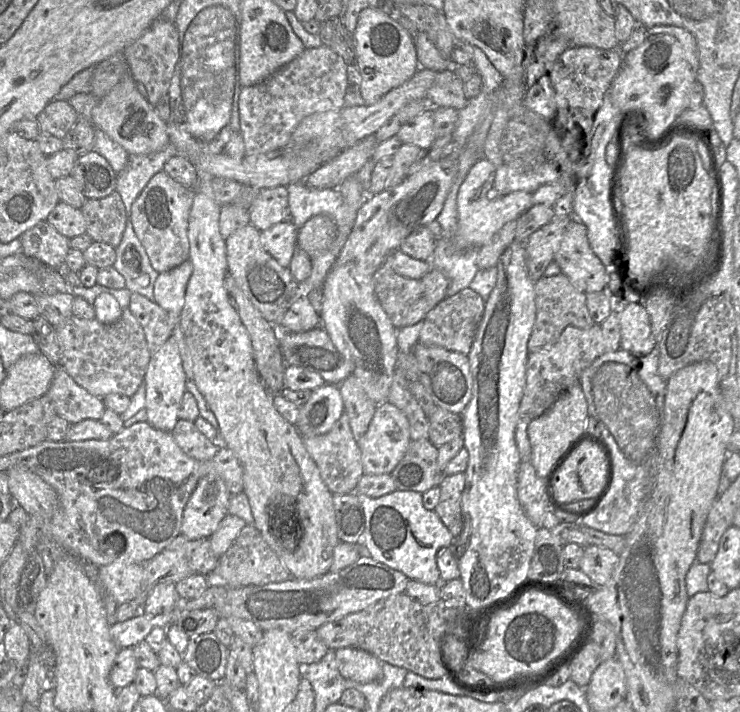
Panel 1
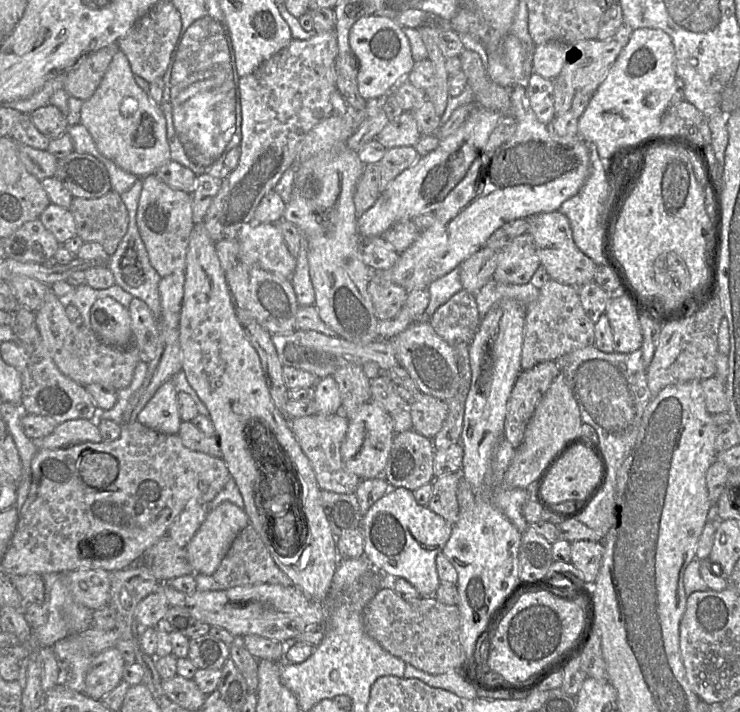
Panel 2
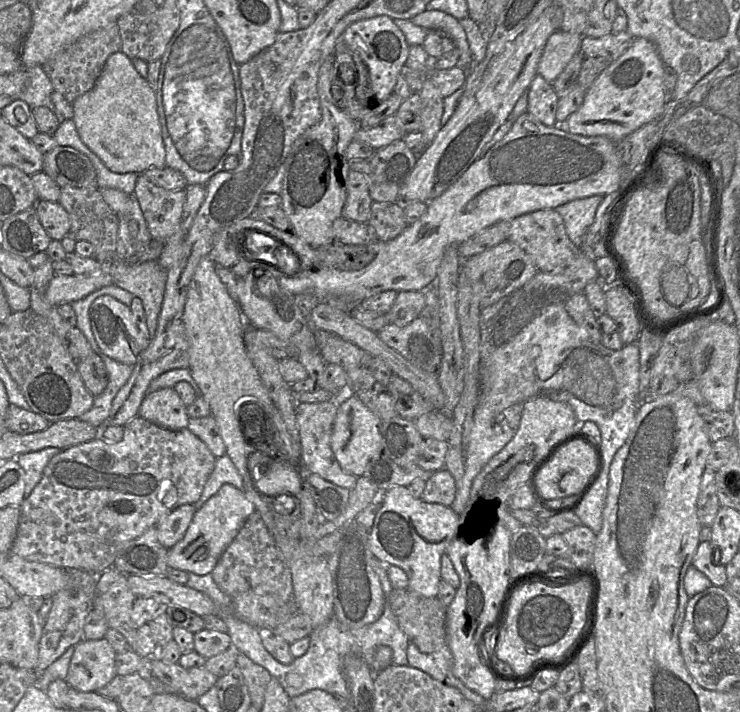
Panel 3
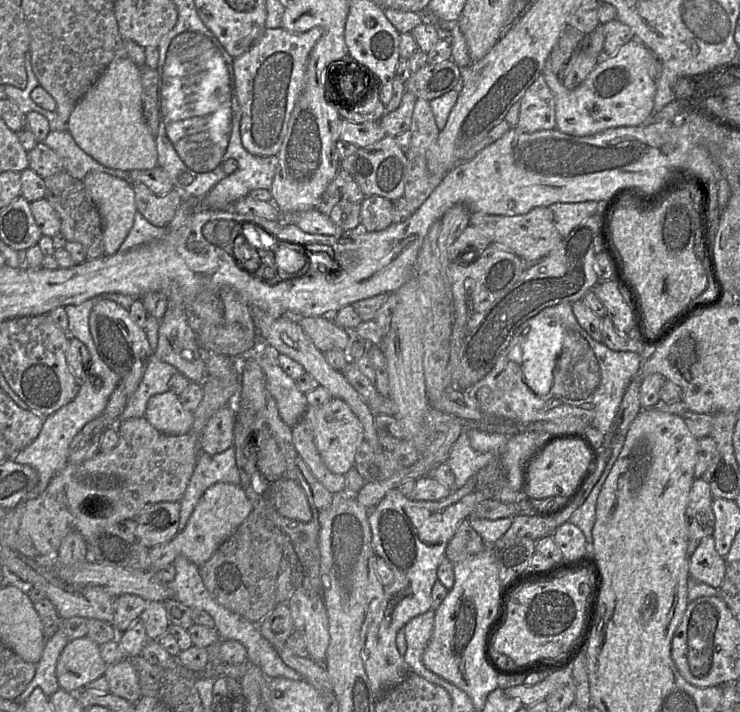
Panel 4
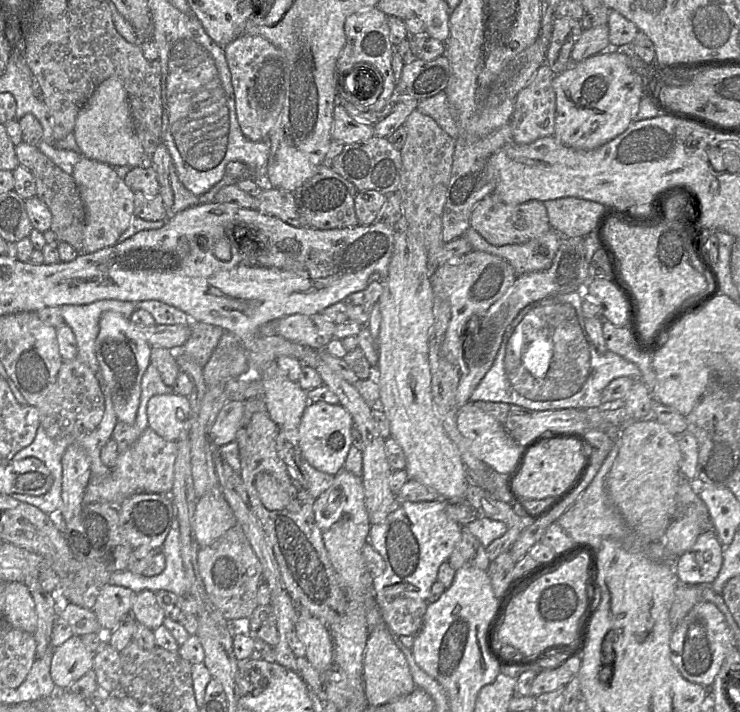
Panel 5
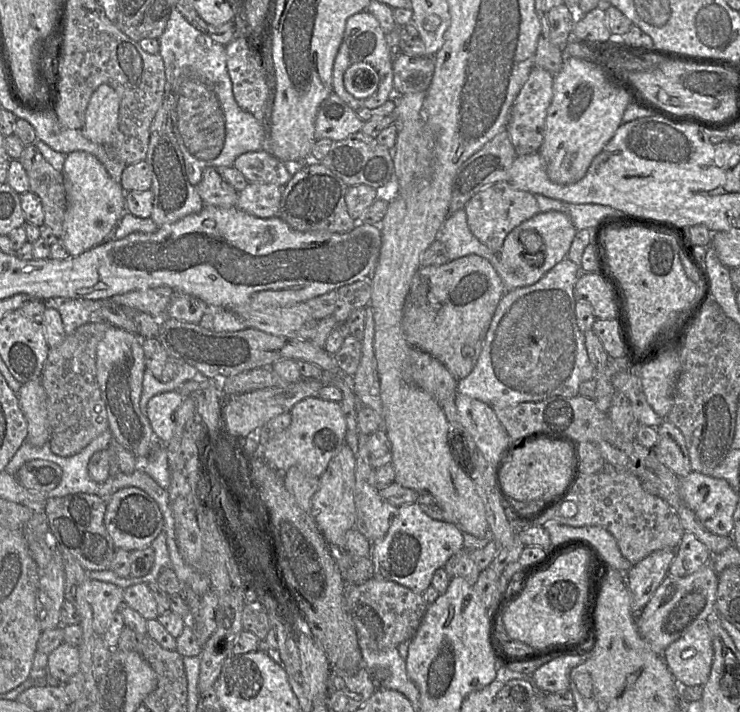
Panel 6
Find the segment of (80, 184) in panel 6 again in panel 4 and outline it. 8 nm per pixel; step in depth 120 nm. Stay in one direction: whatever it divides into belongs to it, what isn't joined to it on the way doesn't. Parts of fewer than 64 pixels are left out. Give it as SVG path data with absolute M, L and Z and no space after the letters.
M90 172L83 179L102 219L103 243L105 255L119 252L133 224L137 212L135 192L131 181L127 181L104 172Z

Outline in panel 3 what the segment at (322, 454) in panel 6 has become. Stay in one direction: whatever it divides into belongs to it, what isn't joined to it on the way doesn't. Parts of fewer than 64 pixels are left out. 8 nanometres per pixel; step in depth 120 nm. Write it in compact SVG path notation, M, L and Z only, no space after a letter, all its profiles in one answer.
M347 394L338 402L330 445L341 468L356 477L363 476L367 464L382 453L381 419L354 394Z

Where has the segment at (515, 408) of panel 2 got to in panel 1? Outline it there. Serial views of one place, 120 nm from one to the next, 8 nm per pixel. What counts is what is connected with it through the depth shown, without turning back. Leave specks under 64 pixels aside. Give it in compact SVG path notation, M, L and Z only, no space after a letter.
M597 324L588 329L569 326L554 344L529 353L526 367L526 384L515 429L515 441L521 460L531 461L532 447L528 436L528 426L531 421L550 409L561 393L568 387L579 383L582 372L604 353L606 353L606 344L602 329Z

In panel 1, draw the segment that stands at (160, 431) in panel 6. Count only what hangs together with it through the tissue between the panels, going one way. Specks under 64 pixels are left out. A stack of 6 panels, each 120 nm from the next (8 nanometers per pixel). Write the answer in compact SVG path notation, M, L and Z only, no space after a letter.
M173 331L159 350L152 354L144 375L145 409L149 424L159 430L172 432L179 419L177 413L186 391L186 381L187 376L183 368L179 345Z

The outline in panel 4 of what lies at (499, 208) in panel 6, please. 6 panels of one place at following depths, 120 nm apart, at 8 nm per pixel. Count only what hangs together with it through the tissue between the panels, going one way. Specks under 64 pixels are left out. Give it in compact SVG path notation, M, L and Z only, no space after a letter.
M536 207L526 214L515 216L476 212L471 214L470 225L479 228L493 244L498 244L531 263L536 263L546 257L564 238L554 225L549 207Z

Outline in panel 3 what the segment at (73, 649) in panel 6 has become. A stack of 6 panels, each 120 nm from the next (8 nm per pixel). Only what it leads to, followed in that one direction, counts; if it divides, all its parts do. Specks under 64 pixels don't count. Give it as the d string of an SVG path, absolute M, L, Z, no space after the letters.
M83 639L74 646L66 682L83 692L97 692L116 676L116 651L103 639Z

